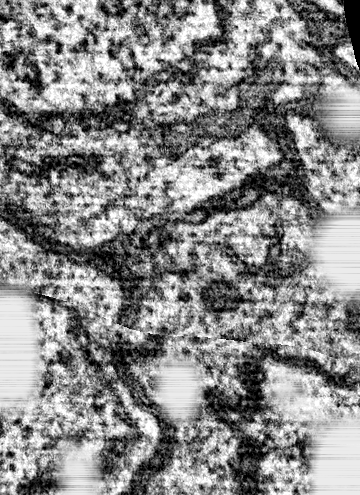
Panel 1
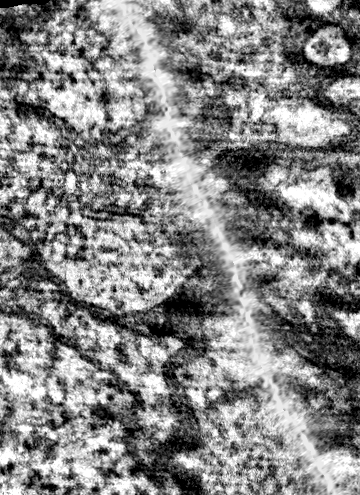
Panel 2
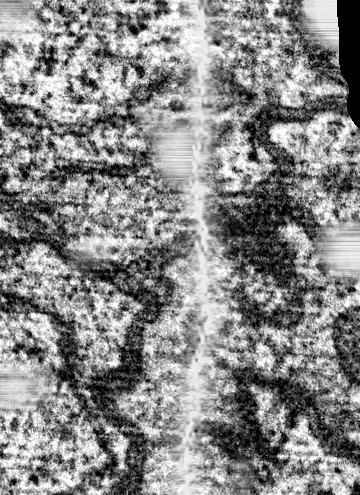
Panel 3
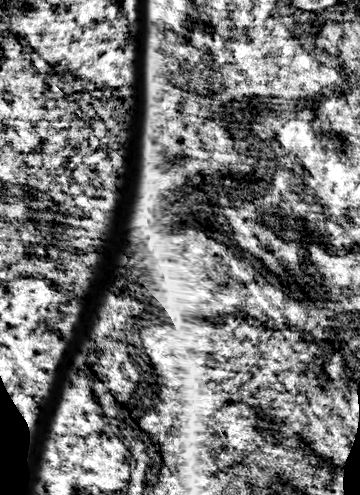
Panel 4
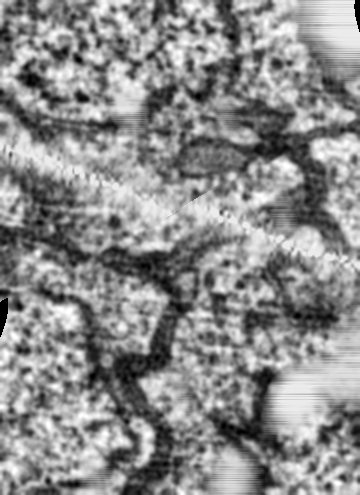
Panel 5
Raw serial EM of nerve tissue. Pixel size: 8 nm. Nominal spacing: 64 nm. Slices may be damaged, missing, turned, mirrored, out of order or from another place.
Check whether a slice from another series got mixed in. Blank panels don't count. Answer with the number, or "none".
none

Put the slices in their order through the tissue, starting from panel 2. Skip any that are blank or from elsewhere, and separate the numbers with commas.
2, 4, 3, 5, 1

